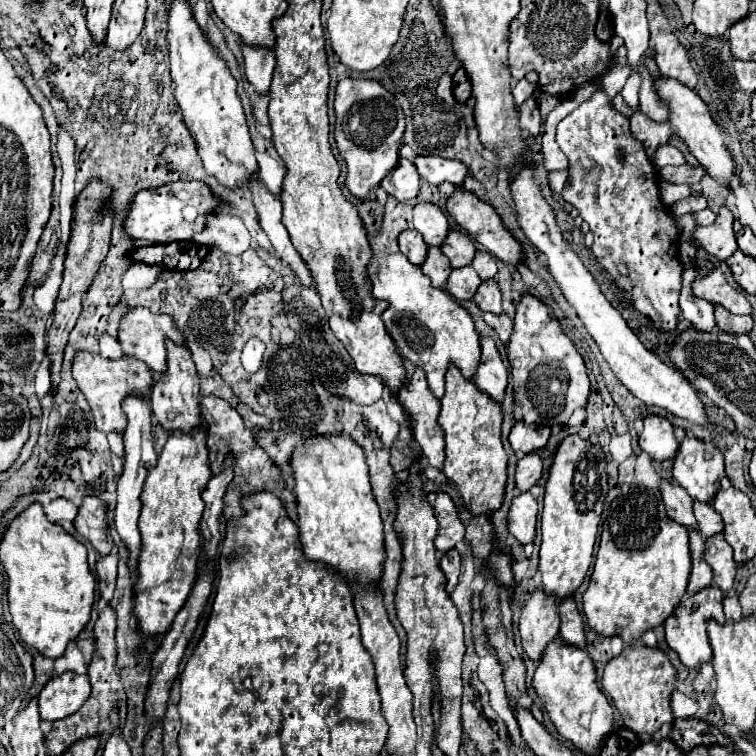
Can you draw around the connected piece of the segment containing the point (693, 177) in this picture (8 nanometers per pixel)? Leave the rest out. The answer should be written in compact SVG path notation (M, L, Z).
M679 165L679 167L663 167L661 175L665 181L671 183L697 183L701 181L701 177L705 175L705 167L687 167L687 165Z

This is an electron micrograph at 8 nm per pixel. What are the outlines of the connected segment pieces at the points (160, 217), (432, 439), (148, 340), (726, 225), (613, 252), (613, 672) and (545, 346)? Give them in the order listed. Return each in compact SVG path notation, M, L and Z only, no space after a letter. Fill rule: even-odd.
M177 181L157 189L139 191L127 207L123 229L125 233L129 233L135 247L145 247L151 243L161 245L173 241L189 241L193 233L205 227L205 217L213 213L217 205L219 199L213 197L209 187L205 187L201 181Z
M417 367L413 377L399 389L397 399L413 419L413 437L419 443L429 465L443 469L445 441L443 431L437 423L437 413L441 407L437 397L433 397L433 391L429 389L427 377L421 367Z
M145 307L127 309L121 315L119 343L125 355L145 361L155 373L165 369L165 337L173 337L173 341L185 345L183 333L175 329L169 315L153 315Z
M721 207L717 219L707 227L697 227L693 237L715 257L727 259L737 251L735 233L733 233L733 215L727 207Z
M597 89L585 99L575 111L571 111L557 125L557 143L569 159L571 185L563 189L563 199L577 207L579 215L589 223L595 235L593 253L597 261L611 273L615 283L631 295L637 311L647 315L657 327L671 331L677 325L679 315L679 291L681 291L681 263L677 259L677 229L673 227L671 211L665 211L659 199L657 173L653 163L647 159L641 141L631 137L629 119L617 111L605 89ZM617 149L623 151L623 161L617 157Z
M641 641L627 645L619 657L613 657L607 663L601 683L621 719L627 715L627 727L631 731L653 735L661 729L661 725L673 723L669 699L675 689L675 669L663 651L645 647Z
M529 293L521 295L517 303L515 329L507 345L507 357L511 363L513 393L521 403L523 421L527 425L539 425L539 429L527 429L523 421L515 421L509 433L509 443L515 453L531 453L545 447L551 435L551 425L567 423L571 413L587 403L591 391L589 377L581 355L563 333L553 309Z

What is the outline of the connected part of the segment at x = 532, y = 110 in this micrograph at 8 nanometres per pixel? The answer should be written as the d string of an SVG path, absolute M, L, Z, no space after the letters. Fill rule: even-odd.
M529 97L525 103L519 105L519 111L521 111L521 127L529 133L529 135L539 135L539 107L537 107L537 101L533 97Z

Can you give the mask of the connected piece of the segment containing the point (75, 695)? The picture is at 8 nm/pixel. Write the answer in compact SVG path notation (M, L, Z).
M73 671L53 675L39 693L39 713L41 719L57 721L73 715L89 697L91 685L87 675L77 675Z

